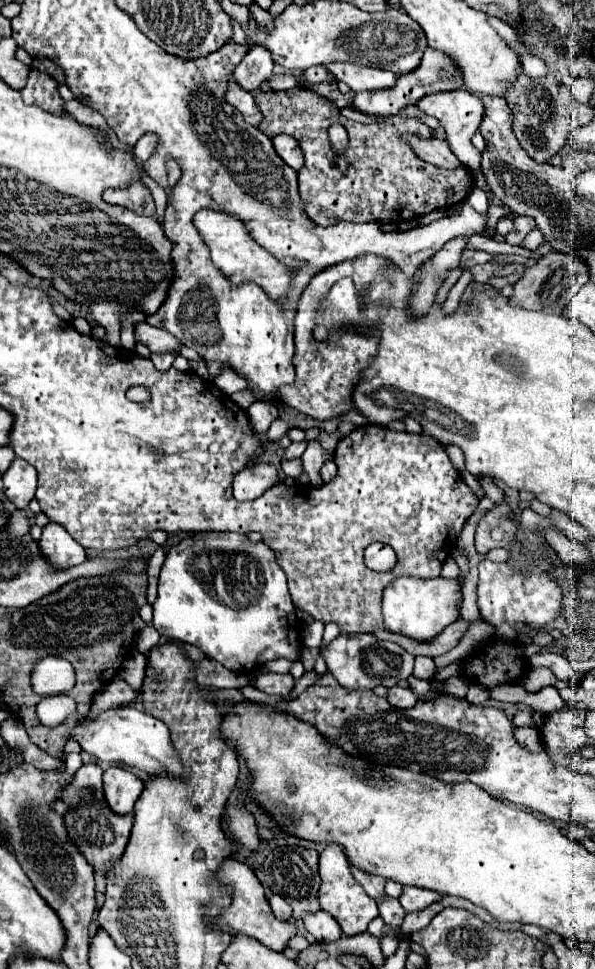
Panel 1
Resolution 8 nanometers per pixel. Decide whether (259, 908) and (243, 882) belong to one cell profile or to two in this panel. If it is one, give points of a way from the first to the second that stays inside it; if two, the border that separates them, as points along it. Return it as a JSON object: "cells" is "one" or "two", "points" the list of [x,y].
{"cells":"one","points":[[252,896]]}

